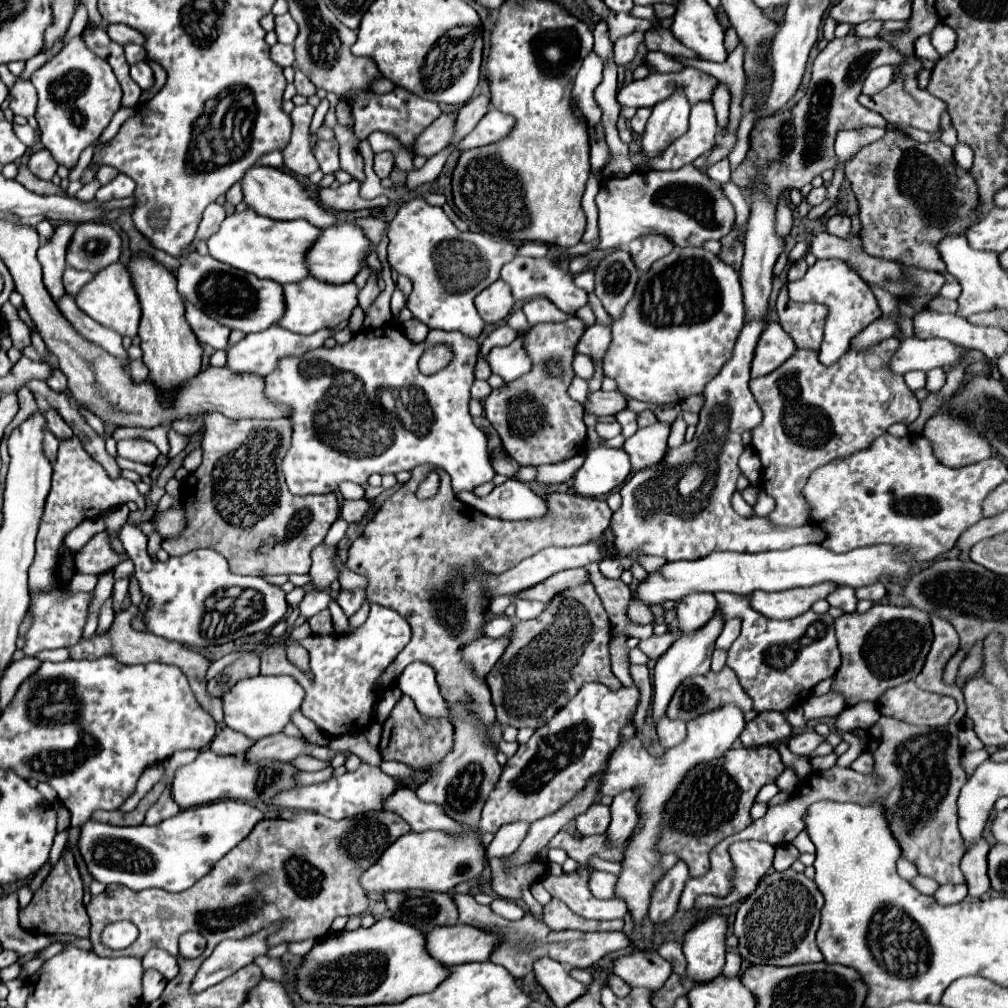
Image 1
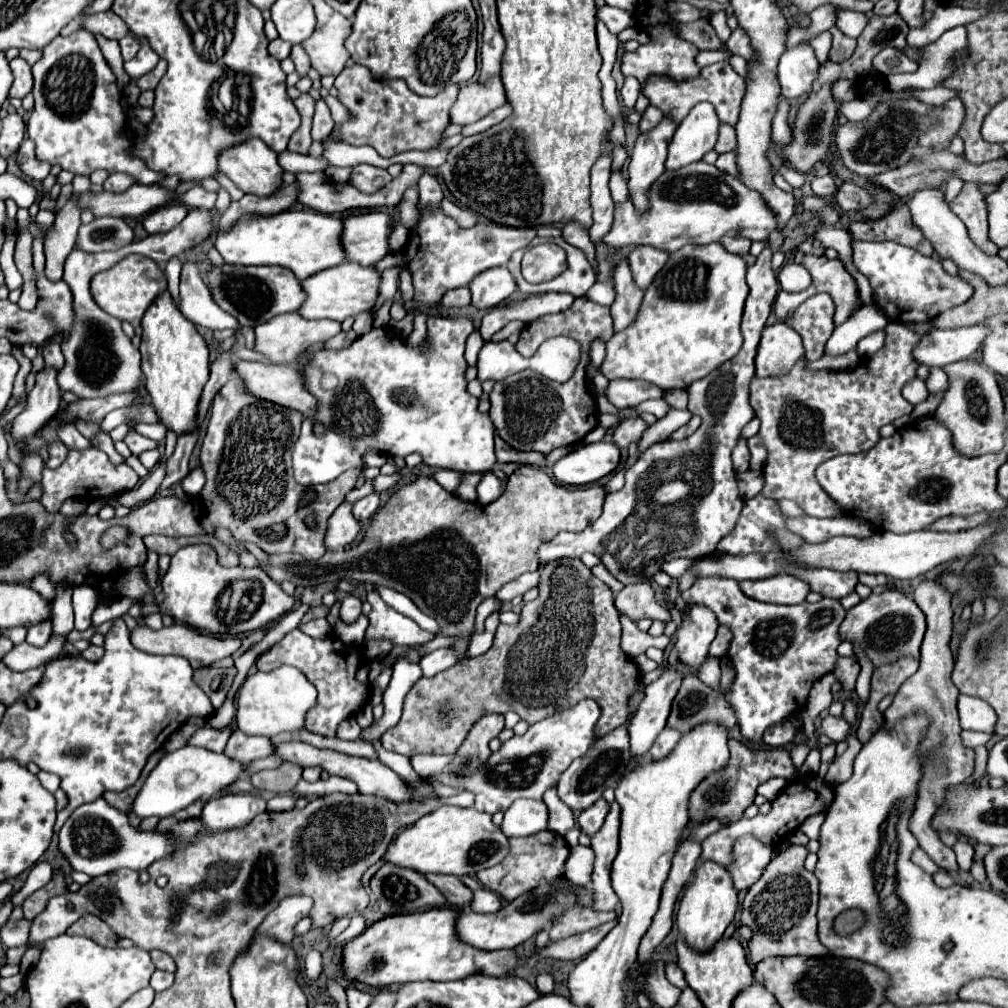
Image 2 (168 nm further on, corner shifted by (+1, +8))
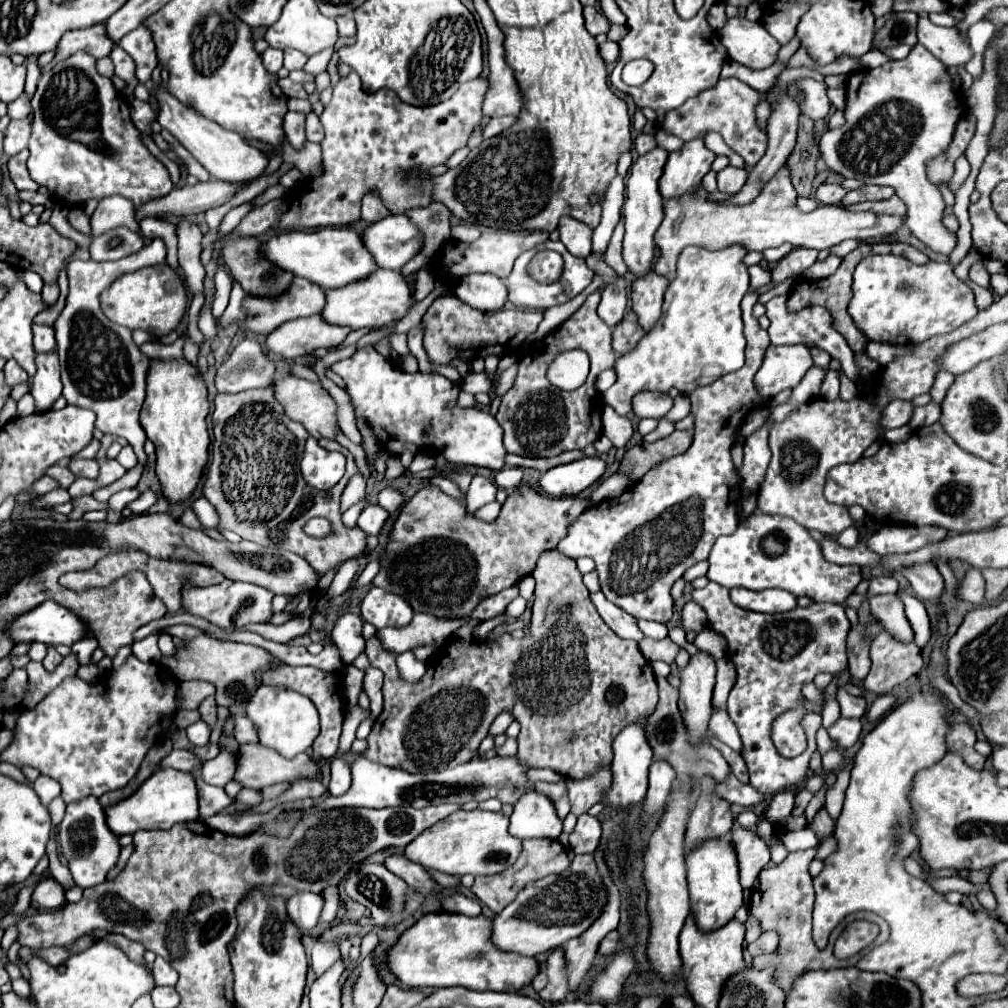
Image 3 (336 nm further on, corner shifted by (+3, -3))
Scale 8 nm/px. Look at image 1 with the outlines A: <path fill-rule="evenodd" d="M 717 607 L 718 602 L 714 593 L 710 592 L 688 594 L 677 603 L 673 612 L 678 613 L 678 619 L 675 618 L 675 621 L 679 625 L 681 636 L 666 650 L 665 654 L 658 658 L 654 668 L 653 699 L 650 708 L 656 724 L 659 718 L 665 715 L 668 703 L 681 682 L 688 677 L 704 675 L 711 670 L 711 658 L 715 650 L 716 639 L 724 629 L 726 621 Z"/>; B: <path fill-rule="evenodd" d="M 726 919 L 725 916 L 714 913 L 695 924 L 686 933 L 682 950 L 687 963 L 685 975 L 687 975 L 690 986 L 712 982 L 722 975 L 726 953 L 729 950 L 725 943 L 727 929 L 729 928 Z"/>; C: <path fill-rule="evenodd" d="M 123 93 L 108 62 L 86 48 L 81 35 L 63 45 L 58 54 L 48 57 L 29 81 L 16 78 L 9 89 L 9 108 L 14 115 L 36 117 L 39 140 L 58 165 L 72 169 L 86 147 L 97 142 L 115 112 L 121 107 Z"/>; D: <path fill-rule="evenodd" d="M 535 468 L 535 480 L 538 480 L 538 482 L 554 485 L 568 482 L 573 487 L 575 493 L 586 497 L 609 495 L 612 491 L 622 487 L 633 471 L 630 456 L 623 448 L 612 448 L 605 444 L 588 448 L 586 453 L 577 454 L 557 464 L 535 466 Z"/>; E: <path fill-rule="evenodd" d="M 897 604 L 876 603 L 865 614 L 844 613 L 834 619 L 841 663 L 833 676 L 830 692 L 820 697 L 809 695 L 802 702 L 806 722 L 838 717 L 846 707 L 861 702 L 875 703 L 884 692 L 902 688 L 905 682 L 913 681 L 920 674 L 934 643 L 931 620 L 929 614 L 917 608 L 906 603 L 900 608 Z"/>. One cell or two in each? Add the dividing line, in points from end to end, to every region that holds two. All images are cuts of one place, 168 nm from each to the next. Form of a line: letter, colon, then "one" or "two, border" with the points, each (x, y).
A: two, border (716, 608), (715, 612), (702, 625), (681, 635)
B: one
C: two, border (29, 80), (36, 93), (35, 116)
D: two, border (585, 453), (584, 461), (573, 474), (570, 483)
E: two, border (831, 690), (836, 691), (843, 698), (846, 706)

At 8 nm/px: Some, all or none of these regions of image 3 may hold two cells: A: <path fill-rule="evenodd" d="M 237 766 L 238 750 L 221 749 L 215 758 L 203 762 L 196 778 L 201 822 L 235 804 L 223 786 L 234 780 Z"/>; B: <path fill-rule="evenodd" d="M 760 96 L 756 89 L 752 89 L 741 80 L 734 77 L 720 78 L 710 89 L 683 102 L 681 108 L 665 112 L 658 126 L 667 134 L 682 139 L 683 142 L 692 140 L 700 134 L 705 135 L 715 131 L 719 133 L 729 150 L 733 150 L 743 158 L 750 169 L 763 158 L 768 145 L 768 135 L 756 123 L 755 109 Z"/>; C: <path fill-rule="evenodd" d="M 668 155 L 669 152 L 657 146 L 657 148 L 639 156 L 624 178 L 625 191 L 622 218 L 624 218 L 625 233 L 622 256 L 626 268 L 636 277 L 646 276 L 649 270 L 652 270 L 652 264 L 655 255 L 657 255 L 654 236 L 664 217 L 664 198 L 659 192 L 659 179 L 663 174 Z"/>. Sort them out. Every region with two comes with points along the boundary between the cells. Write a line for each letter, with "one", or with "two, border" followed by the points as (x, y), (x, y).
A: two, border (198, 775), (209, 784), (222, 787)
B: one
C: one

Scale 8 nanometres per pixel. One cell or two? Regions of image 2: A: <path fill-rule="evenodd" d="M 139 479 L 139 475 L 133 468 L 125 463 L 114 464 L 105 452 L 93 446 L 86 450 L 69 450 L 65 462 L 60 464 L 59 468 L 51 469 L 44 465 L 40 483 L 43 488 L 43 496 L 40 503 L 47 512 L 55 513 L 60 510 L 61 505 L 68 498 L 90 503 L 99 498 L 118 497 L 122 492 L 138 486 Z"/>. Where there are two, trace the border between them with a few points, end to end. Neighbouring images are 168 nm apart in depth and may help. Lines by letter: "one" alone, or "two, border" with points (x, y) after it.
A: one

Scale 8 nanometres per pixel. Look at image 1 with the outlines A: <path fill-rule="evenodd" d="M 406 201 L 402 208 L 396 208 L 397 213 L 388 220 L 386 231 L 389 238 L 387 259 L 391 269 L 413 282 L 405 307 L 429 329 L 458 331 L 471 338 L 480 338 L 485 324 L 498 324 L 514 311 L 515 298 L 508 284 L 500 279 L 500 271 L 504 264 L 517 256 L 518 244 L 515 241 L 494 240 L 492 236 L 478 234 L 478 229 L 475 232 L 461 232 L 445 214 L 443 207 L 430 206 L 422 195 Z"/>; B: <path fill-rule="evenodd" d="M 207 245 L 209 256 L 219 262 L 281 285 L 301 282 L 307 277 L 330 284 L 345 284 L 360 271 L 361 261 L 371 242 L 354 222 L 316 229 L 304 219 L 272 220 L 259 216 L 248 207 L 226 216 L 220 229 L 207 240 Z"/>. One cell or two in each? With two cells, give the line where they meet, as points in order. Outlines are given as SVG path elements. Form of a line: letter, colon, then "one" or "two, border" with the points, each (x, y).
A: two, border (499, 279), (489, 284), (474, 299), (477, 313), (485, 323)
B: two, border (321, 229), (305, 252), (304, 263), (309, 276)

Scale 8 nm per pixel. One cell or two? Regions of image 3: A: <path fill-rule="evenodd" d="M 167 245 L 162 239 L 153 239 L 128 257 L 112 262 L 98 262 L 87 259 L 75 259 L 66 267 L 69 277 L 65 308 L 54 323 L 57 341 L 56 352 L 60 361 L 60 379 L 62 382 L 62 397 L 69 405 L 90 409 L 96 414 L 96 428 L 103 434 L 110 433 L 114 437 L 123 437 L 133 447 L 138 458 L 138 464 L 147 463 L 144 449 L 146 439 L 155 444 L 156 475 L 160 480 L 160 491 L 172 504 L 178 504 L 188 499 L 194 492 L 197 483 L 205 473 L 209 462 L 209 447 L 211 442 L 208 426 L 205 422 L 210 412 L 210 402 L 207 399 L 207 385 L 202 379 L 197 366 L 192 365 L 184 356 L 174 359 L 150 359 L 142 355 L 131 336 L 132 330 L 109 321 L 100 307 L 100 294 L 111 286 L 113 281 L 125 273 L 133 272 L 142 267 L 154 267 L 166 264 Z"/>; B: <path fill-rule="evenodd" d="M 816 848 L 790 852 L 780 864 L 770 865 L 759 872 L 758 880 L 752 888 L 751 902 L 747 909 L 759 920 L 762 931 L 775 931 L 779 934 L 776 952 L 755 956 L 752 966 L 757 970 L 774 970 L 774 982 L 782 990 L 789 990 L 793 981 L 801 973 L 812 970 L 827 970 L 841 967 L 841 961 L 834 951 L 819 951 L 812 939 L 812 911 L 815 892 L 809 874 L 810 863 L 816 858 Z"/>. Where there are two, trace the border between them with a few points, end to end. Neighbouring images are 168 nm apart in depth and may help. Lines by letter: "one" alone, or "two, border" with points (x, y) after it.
A: two, border (151, 359), (146, 371), (145, 396), (139, 413), (139, 421), (147, 438)
B: one

